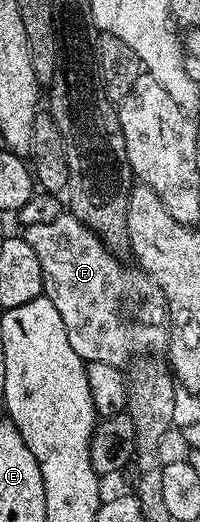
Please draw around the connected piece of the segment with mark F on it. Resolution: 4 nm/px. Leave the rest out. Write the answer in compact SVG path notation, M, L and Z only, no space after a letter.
M67 211L60 212L53 223L26 226L21 236L29 243L29 247L33 247L41 263L44 294L53 303L53 307L57 307L61 323L65 323L65 335L69 335L73 351L77 351L84 363L92 361L127 367L136 359L155 355L151 353L162 354L166 350L169 340L167 300L161 287L157 287L155 280L144 269L118 261L115 258L118 256L103 244L93 230L85 228Z

